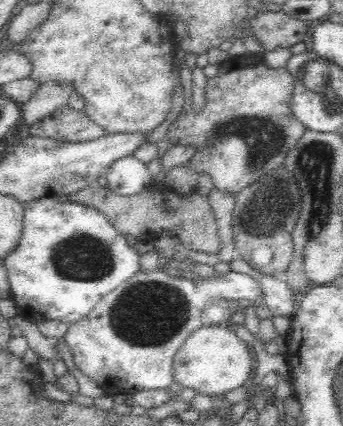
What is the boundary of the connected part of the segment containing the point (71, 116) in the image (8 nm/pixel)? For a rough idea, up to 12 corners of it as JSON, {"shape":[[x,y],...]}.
{"shape":[[64,106],[29,134],[64,142],[104,136],[83,110]]}

